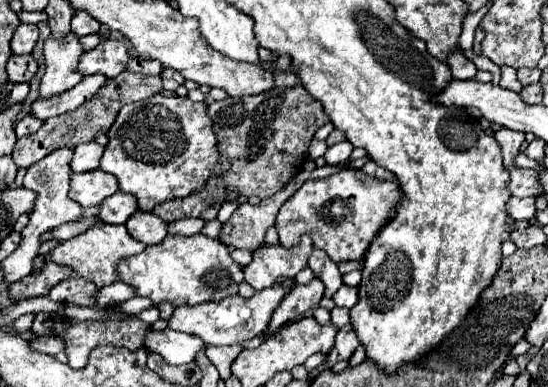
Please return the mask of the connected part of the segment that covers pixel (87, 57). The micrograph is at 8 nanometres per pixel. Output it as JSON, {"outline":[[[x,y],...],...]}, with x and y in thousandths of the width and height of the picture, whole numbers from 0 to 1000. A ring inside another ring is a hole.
{"outline":[[[193,101],[179,111],[168,132],[157,132],[142,152],[142,183],[150,194],[168,194],[168,189],[186,189],[197,204],[212,199],[230,178],[234,163],[234,137],[230,116],[223,106],[204,106]]]}

